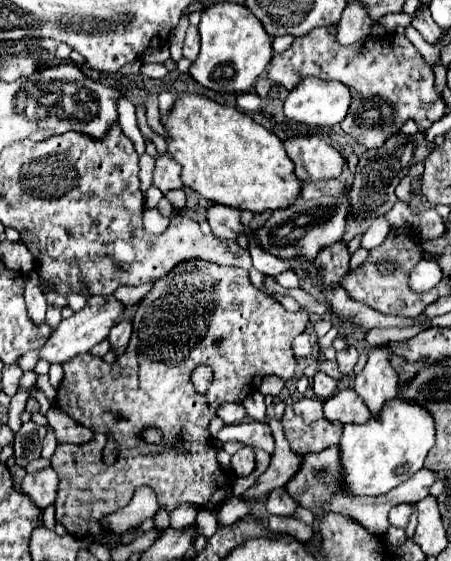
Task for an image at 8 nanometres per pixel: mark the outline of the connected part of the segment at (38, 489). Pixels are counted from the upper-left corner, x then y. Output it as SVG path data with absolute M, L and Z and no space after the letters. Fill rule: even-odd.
M47 466L43 470L37 470L33 474L27 474L21 482L21 490L27 492L27 496L39 506L39 508L45 508L49 504L55 502L55 494L57 494L57 482L59 482L59 476L57 472Z

